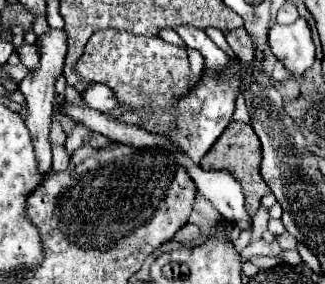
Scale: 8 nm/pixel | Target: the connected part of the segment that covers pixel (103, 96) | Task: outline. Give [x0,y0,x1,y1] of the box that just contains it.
[81,83,119,113]

